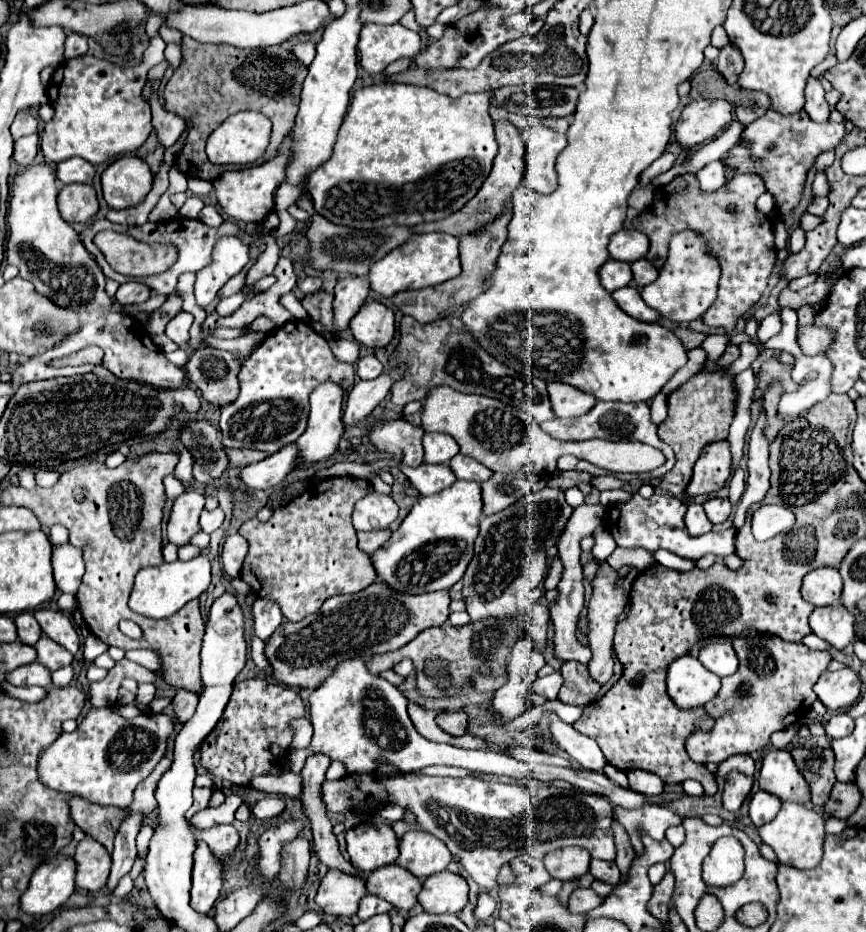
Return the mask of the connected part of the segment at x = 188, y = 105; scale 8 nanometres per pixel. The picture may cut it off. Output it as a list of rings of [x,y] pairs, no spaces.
[[[184,35],[182,63],[178,69],[174,69],[164,87],[164,109],[192,123],[184,147],[176,155],[178,169],[186,177],[196,175],[206,181],[218,179],[220,167],[212,165],[204,153],[206,139],[226,117],[244,109],[260,111],[272,121],[272,141],[262,161],[272,159],[294,127],[306,73],[308,67],[302,65],[290,51],[230,51],[230,45],[204,45]]]

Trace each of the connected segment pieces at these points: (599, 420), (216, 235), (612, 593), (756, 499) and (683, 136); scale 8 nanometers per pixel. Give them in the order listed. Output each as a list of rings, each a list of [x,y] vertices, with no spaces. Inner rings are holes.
[[[598,401],[586,415],[582,417],[576,417],[576,419],[552,419],[552,421],[546,421],[540,425],[544,431],[548,431],[552,437],[556,439],[566,439],[566,441],[572,441],[572,439],[592,439],[592,437],[600,437],[600,439],[608,439],[608,441],[642,441],[642,443],[648,443],[652,447],[658,447],[664,455],[666,455],[666,463],[656,469],[656,473],[646,473],[646,481],[648,479],[656,479],[656,477],[662,477],[666,475],[674,463],[676,463],[676,457],[674,457],[674,451],[672,447],[668,447],[666,443],[662,443],[656,435],[656,425],[650,421],[650,407],[646,403],[610,403],[610,401]]]
[[[176,217],[176,219],[170,219],[170,221],[164,221],[164,223],[146,223],[146,243],[174,243],[178,245],[180,249],[180,255],[178,255],[178,261],[168,269],[164,271],[162,275],[156,275],[156,277],[150,277],[148,279],[148,287],[156,293],[164,293],[164,295],[170,295],[174,293],[176,289],[176,283],[178,283],[178,277],[186,271],[200,271],[204,269],[206,265],[212,263],[212,251],[214,251],[214,245],[222,239],[222,237],[238,237],[246,247],[254,247],[256,245],[256,235],[248,233],[248,231],[242,231],[234,221],[224,221],[220,227],[208,227],[206,223],[202,223],[200,219],[186,219],[186,217]]]
[[[600,563],[600,571],[596,579],[592,581],[592,599],[588,605],[588,645],[592,649],[592,659],[588,663],[588,671],[592,679],[596,679],[600,685],[604,685],[612,677],[612,637],[616,627],[616,615],[624,609],[624,591],[620,585],[620,577],[616,577],[618,571],[614,571],[608,563]]]
[[[762,409],[754,429],[750,431],[750,443],[748,443],[748,479],[746,479],[746,491],[742,493],[740,503],[736,505],[734,513],[734,527],[740,529],[744,525],[744,515],[750,505],[760,503],[768,491],[768,481],[770,481],[770,469],[768,469],[768,439],[764,439],[764,429],[766,425],[766,411]]]
[[[690,101],[676,123],[676,141],[690,149],[714,139],[732,121],[732,103],[728,101]]]

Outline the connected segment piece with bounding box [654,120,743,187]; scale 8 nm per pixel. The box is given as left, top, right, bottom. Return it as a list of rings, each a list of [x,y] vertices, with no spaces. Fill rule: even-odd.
[[[735,120],[731,126],[724,130],[719,137],[701,147],[690,161],[684,161],[680,165],[675,165],[668,170],[668,173],[656,177],[656,185],[668,185],[675,177],[686,173],[696,173],[704,165],[711,161],[726,159],[729,150],[738,142],[740,134],[743,131],[741,124]]]

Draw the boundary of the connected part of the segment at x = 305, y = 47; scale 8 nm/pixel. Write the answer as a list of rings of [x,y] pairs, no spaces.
[[[298,43],[298,45],[294,45],[292,53],[294,53],[302,63],[310,65],[312,59],[314,59],[314,55],[316,55],[316,45],[314,45],[314,43]]]

